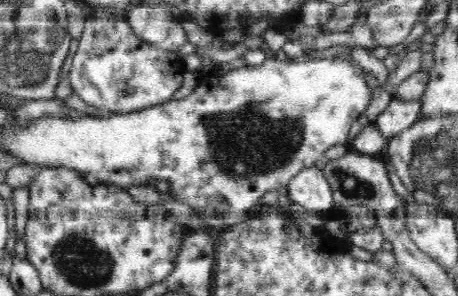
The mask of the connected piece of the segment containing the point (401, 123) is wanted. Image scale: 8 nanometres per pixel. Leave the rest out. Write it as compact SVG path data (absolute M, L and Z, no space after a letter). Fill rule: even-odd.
M395 96L388 103L386 110L377 116L375 123L384 134L385 140L390 142L398 132L406 130L405 128L418 120L420 108L422 108L421 98L404 101Z

